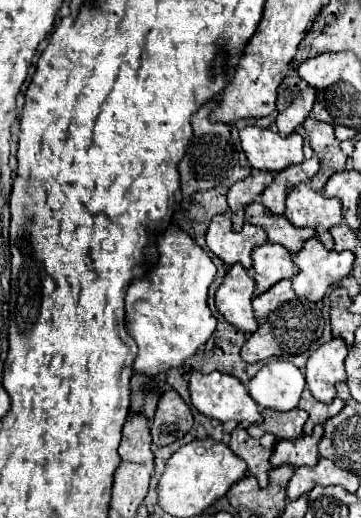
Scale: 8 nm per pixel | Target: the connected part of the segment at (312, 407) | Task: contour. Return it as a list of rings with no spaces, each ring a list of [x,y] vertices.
[[[303,390],[299,408],[303,408],[303,410],[309,412],[309,420],[305,422],[303,432],[305,432],[305,434],[311,434],[317,424],[323,424],[323,422],[329,420],[331,416],[339,414],[339,412],[343,410],[343,406],[345,406],[345,402],[343,402],[341,398],[335,398],[333,402],[319,402],[319,400],[315,400],[315,398],[309,394],[309,390]]]

